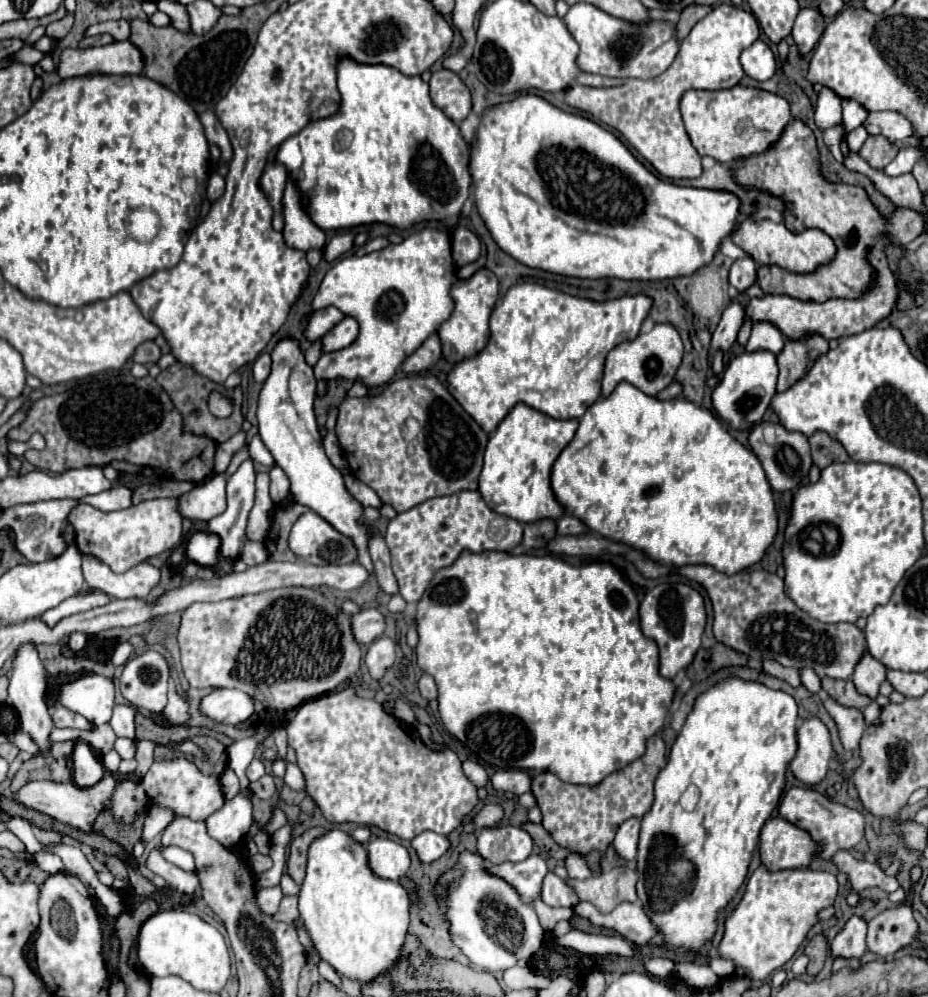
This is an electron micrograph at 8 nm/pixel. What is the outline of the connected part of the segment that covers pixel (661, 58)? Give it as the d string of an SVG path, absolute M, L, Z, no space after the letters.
M583 1L571 5L563 21L573 39L579 43L579 55L575 63L585 73L653 79L673 63L679 51L675 25L667 21L651 19L651 23L629 23Z

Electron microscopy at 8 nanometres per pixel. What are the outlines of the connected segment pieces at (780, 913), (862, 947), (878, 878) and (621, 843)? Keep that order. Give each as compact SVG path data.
M759 867L749 877L743 899L725 917L725 931L717 951L723 959L731 959L737 969L763 981L795 955L807 931L817 923L817 913L831 907L835 895L837 879L827 871L789 869L771 873Z
M853 915L831 941L833 957L863 957L867 953L865 935L867 935L865 919Z
M837 851L831 857L831 863L849 875L849 881L853 885L853 889L859 893L867 887L879 887L887 893L895 891L899 887L897 879L889 879L885 877L885 873L877 867L877 863L867 863L867 861L857 861L849 855L849 851Z
M627 819L619 825L617 833L615 833L615 849L623 859L635 859L637 857L637 839L639 839L639 827L641 821L639 819Z

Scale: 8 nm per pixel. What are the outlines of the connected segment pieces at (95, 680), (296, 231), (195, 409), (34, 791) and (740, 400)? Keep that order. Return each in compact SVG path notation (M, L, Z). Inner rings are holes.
M83 675L61 687L59 703L95 725L105 725L115 707L115 683L105 675Z
M289 181L285 187L285 243L289 247L297 247L301 251L309 249L323 249L325 247L325 233L311 223L301 207L301 195L297 187Z
M175 363L173 367L161 371L159 377L157 377L157 383L167 391L167 395L169 395L171 401L175 403L177 411L181 413L181 417L183 417L183 431L185 431L185 433L207 435L207 437L211 437L213 441L223 443L223 441L231 439L231 437L241 429L243 415L241 415L241 407L239 407L239 405L235 405L233 415L227 417L227 419L215 417L215 415L211 415L209 409L207 409L207 395L209 395L211 391L217 391L217 393L221 393L221 395L229 395L229 391L225 391L223 385L215 385L215 383L211 383L209 379L203 379L203 377L199 377L199 375L185 375L185 369L183 369L179 363Z
M105 775L97 785L89 787L89 789L81 789L73 783L53 783L53 781L31 781L25 787L21 787L21 791L15 795L15 799L39 813L45 813L49 817L53 817L55 821L61 821L73 829L91 833L97 815L103 809L109 809L109 797L115 791L115 777L113 775Z
M743 351L725 369L723 379L713 391L713 409L729 429L749 429L761 421L777 385L777 361L771 351Z

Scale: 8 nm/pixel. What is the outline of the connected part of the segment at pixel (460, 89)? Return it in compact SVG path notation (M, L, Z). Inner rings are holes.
M439 69L431 75L431 101L449 119L463 121L471 111L471 93L465 83L447 69Z

